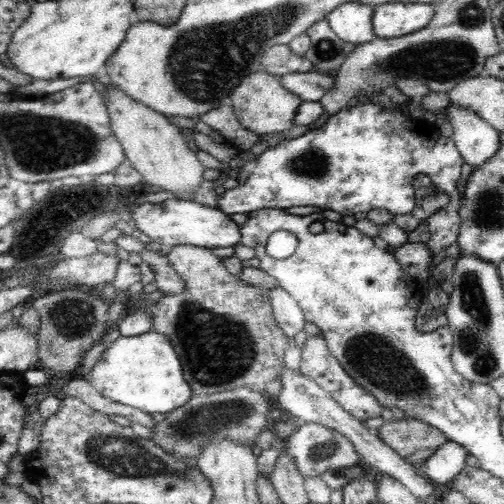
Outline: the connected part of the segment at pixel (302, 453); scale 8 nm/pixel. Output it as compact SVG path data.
M308 422L300 425L294 434L291 434L283 448L294 461L305 480L320 477L320 474L342 467L360 464L361 458L354 445L337 430L326 428L322 423Z

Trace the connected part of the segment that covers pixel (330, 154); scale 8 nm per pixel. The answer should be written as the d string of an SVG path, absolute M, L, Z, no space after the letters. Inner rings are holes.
M353 103L347 109L338 111L336 114L330 115L326 122L322 124L319 128L310 129L306 133L297 138L292 138L290 140L285 140L280 142L280 144L275 147L269 147L264 151L262 156L256 158L258 166L254 170L254 173L247 178L246 184L238 185L238 188L232 188L226 190L226 192L221 196L216 198L216 205L218 208L226 213L231 214L250 214L252 210L262 210L264 208L276 207L277 209L285 210L291 206L317 206L320 209L333 209L339 212L341 215L354 216L357 212L368 212L373 208L384 208L384 210L389 210L395 216L411 216L415 209L415 192L413 187L413 178L418 174L426 174L430 177L431 183L435 186L435 190L440 190L444 194L448 195L448 204L445 208L440 208L434 214L424 218L422 222L427 222L429 226L430 238L431 240L427 243L429 251L433 256L438 256L440 252L444 252L448 246L452 246L457 240L457 236L460 228L460 215L459 206L461 203L460 192L456 189L456 181L460 178L462 172L462 165L464 162L461 159L460 151L457 149L456 143L452 137L444 137L440 135L438 129L435 128L433 123L429 123L422 119L415 119L406 117L400 110L396 107L386 108L380 106L380 104L360 104Z

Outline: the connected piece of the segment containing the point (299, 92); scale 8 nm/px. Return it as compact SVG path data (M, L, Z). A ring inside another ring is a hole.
M313 71L286 74L279 80L283 88L296 94L302 102L319 102L335 84L331 75L316 74Z

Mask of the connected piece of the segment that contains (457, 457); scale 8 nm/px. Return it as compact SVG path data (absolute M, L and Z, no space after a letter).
M446 441L430 458L424 463L424 472L430 482L438 484L450 484L464 466L466 466L466 456L468 451L456 442Z

